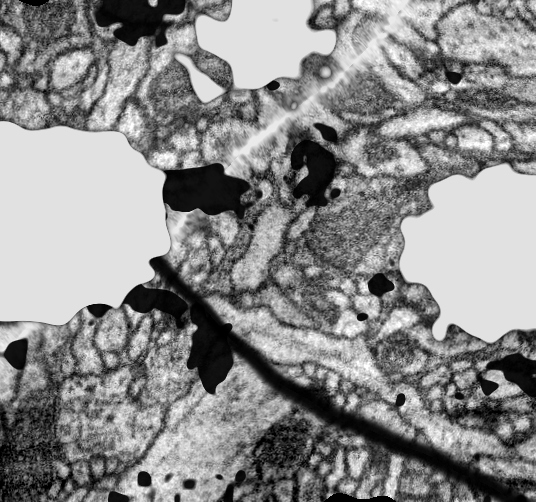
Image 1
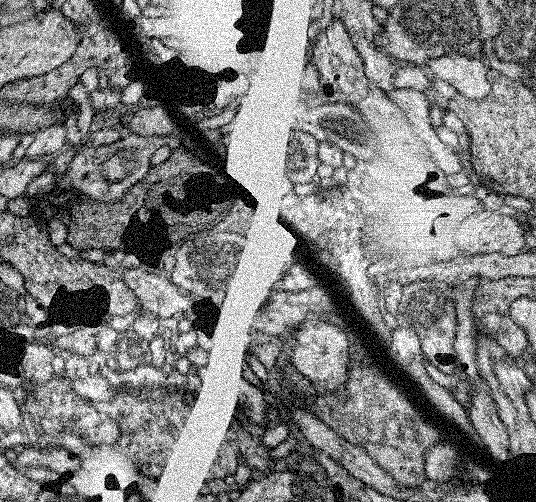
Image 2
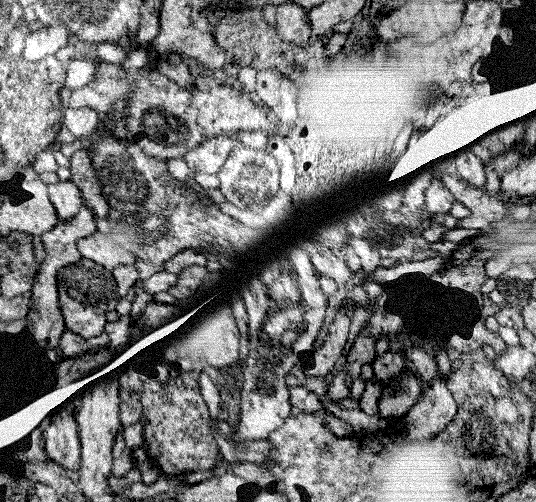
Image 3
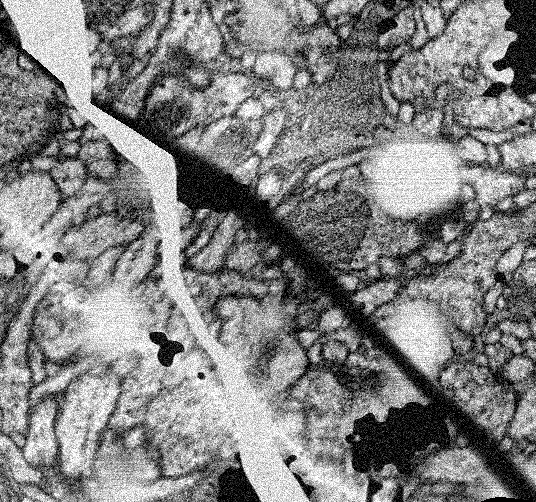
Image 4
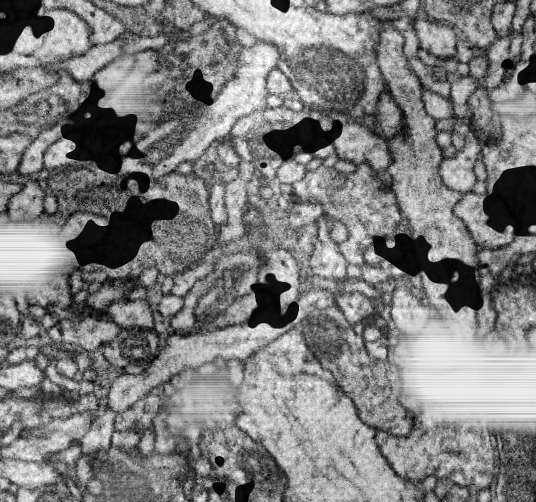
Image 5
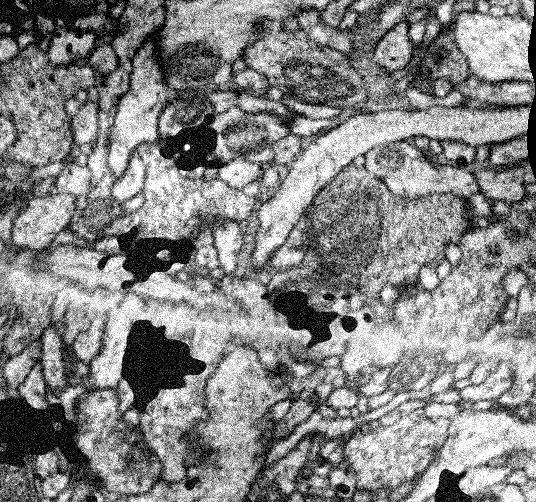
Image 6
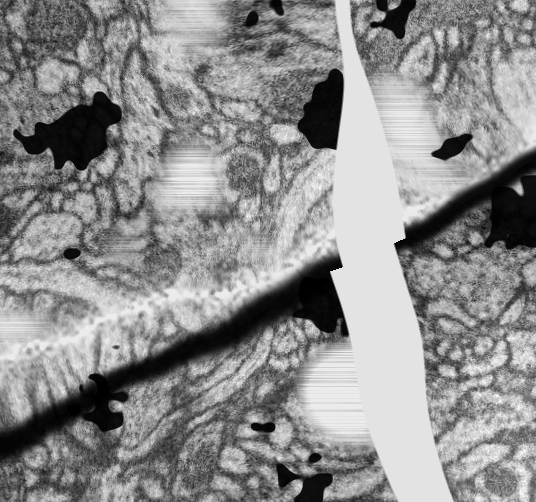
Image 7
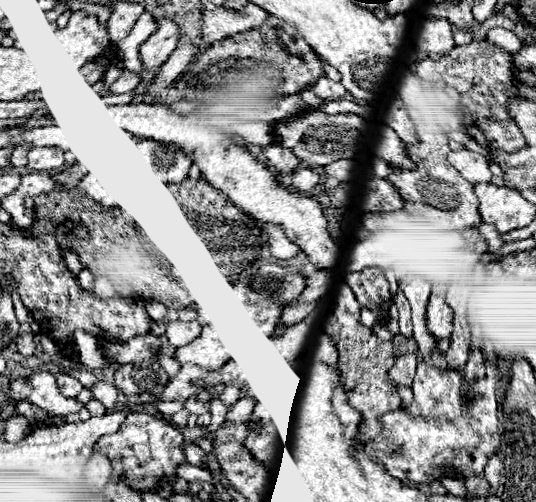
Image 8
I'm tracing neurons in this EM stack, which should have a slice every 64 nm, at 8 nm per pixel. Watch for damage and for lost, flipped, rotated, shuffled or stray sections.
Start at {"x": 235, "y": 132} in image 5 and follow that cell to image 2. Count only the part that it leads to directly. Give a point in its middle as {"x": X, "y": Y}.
{"x": 299, "y": 157}

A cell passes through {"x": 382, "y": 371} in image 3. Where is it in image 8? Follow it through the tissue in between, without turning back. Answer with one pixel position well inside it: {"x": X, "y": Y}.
{"x": 211, "y": 350}

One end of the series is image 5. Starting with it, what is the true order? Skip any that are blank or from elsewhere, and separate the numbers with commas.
5, 1, 8, 6, 7, 2, 4, 3

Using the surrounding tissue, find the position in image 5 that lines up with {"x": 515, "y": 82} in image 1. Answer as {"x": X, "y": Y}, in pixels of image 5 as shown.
{"x": 12, "y": 89}

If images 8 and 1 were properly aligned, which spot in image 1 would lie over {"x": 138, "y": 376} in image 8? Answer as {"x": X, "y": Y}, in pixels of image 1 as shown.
{"x": 400, "y": 359}

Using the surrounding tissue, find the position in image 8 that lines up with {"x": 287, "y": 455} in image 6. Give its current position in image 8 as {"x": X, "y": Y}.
{"x": 256, "y": 469}

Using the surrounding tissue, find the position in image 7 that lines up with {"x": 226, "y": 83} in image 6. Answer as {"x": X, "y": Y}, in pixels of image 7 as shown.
{"x": 217, "y": 119}

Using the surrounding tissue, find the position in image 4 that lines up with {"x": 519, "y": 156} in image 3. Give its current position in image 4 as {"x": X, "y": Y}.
{"x": 514, "y": 136}

